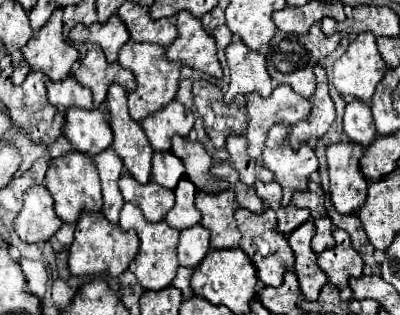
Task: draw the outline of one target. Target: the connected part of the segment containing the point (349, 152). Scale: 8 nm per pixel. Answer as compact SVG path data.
M340 141L326 149L330 197L340 213L356 213L366 201L368 181L360 173L360 157L364 147L352 141Z

